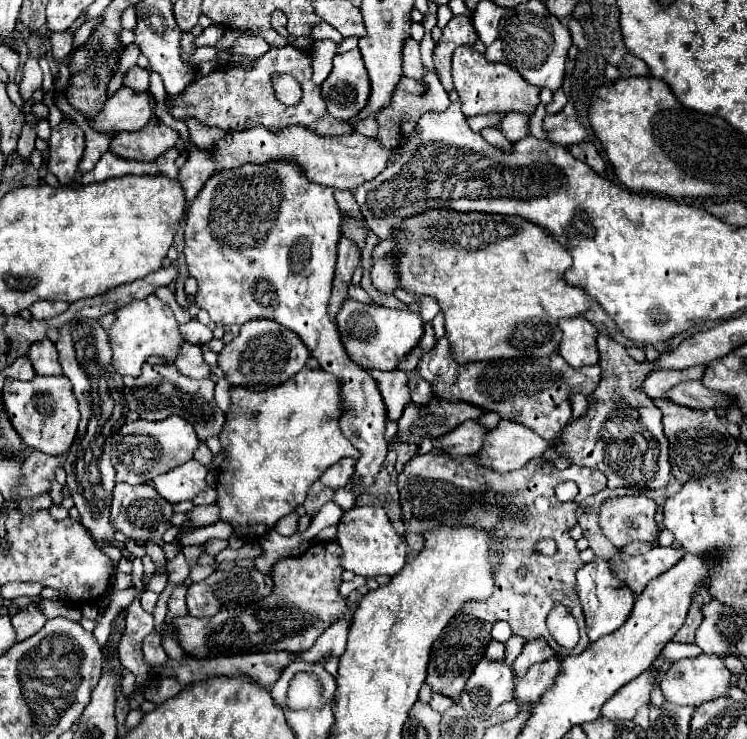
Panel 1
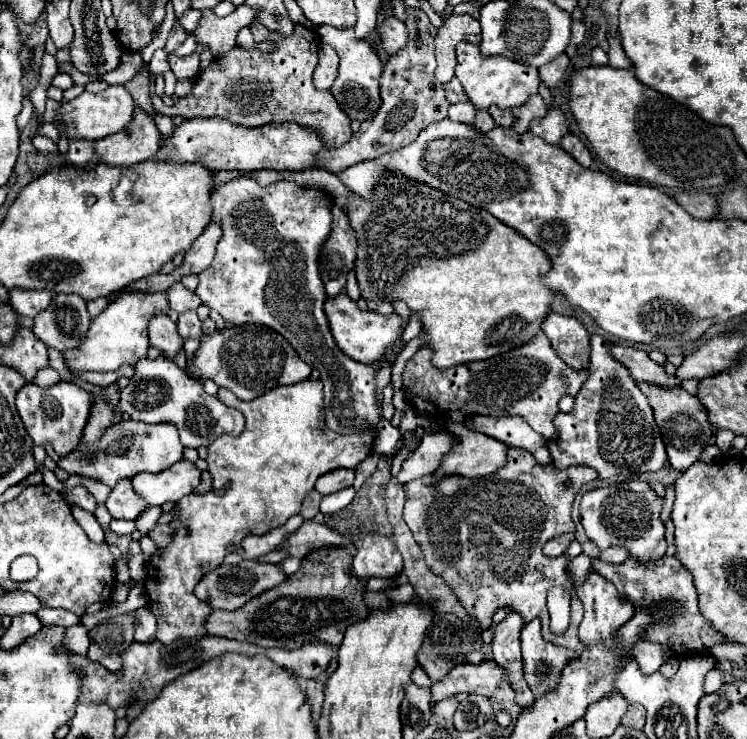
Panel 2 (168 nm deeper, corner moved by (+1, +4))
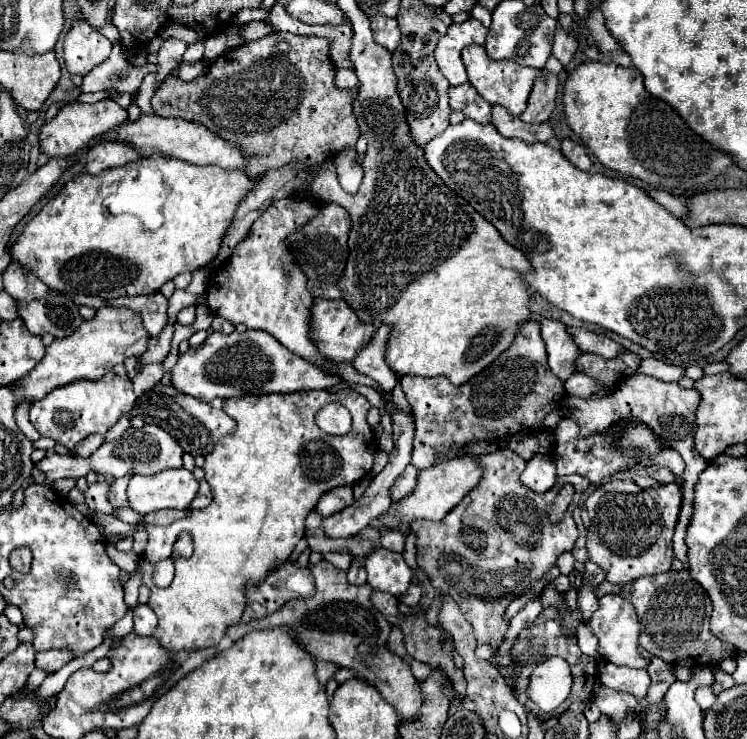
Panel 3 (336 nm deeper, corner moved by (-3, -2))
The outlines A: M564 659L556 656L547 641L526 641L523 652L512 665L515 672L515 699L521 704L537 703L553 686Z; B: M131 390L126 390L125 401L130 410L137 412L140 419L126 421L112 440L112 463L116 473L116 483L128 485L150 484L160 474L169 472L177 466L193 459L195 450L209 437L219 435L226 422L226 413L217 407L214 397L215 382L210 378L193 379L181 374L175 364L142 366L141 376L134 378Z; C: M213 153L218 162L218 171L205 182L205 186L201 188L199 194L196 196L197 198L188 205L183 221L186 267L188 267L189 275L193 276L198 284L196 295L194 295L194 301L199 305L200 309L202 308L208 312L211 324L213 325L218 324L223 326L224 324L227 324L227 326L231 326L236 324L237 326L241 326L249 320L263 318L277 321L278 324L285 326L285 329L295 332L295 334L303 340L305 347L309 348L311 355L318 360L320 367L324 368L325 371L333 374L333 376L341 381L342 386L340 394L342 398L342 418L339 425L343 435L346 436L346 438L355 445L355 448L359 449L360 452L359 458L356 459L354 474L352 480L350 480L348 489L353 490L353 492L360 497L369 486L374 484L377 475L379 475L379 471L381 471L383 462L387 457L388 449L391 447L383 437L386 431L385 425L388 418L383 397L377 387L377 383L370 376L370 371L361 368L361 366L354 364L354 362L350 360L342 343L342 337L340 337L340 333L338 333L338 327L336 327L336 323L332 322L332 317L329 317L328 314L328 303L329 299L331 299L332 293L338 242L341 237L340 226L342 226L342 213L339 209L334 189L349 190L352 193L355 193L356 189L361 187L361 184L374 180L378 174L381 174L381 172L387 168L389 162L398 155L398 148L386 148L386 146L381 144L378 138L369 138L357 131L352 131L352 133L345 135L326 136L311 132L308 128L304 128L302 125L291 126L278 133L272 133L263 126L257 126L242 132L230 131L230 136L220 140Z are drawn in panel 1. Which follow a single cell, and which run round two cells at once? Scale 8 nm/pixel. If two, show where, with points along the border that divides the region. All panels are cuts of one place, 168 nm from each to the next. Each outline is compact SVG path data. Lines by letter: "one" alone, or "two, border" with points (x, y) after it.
A: two, border (555, 656), (550, 655), (546, 659), (536, 662), (521, 677), (516, 677)
B: two, border (140, 419), (180, 415), (193, 424), (196, 436), (202, 441)
C: two, border (218, 170), (239, 167), (248, 162), (292, 159), (311, 180), (334, 188)

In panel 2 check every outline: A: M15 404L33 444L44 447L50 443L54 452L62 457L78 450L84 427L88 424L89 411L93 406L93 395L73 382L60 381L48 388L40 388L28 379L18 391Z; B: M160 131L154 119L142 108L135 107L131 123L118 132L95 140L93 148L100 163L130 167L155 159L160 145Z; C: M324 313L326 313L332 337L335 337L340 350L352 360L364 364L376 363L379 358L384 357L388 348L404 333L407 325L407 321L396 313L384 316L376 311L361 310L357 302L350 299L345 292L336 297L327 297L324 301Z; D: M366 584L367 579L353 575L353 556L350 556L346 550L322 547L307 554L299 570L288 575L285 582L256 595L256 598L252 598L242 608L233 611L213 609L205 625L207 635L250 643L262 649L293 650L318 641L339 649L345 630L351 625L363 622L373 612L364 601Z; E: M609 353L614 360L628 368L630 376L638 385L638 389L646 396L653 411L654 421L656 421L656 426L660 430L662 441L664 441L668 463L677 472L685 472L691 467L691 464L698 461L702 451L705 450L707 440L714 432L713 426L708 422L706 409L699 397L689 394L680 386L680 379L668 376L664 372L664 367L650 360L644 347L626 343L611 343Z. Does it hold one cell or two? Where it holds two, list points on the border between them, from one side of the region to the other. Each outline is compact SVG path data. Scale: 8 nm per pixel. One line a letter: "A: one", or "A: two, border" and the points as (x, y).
A: one
B: one
C: one
D: one
E: two, border (636, 382), (639, 380), (641, 382), (655, 383), (658, 386), (679, 386)

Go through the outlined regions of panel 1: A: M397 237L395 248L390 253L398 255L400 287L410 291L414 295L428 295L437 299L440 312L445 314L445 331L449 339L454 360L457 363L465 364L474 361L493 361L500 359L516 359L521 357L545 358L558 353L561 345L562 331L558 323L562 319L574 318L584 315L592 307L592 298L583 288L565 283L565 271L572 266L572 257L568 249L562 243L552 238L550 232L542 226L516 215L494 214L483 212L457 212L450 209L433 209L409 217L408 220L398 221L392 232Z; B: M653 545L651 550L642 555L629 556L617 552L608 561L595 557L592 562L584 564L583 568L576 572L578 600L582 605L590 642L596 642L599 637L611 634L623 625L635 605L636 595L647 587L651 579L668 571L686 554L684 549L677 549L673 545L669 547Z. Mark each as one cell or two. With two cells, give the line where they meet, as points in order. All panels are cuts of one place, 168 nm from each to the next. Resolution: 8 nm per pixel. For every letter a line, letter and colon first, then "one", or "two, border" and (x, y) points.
A: one
B: two, border (608, 561), (609, 570), (636, 594)

